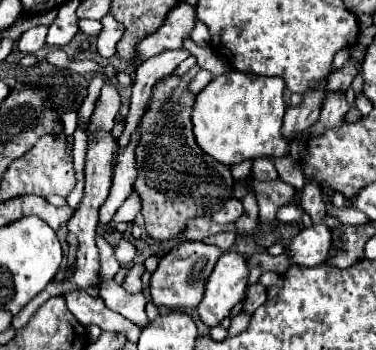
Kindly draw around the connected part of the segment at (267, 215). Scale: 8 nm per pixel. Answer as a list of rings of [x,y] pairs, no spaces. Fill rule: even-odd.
[[[253,179],[253,191],[259,203],[259,219],[261,223],[275,223],[275,213],[281,205],[291,203],[295,189],[281,179],[275,181],[257,181]]]

